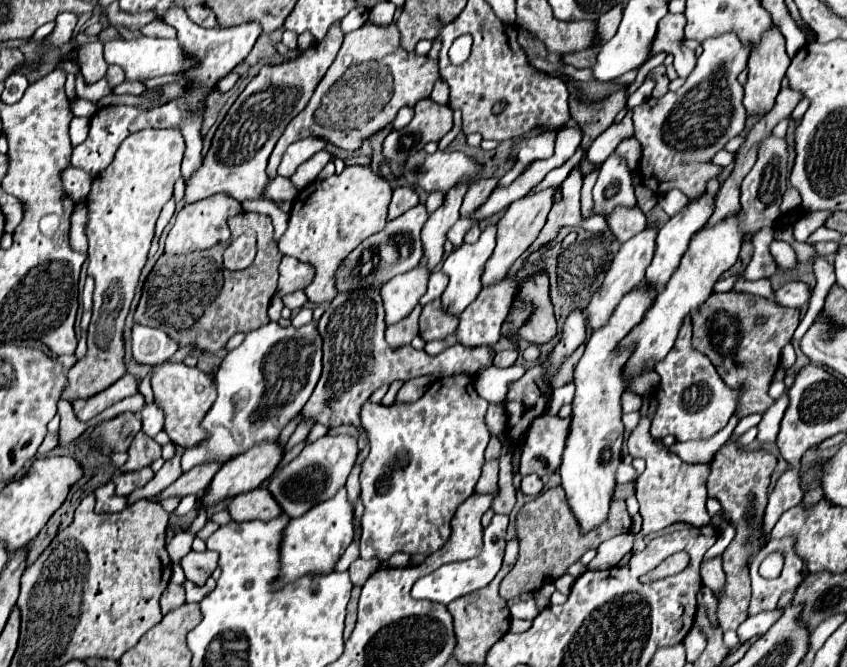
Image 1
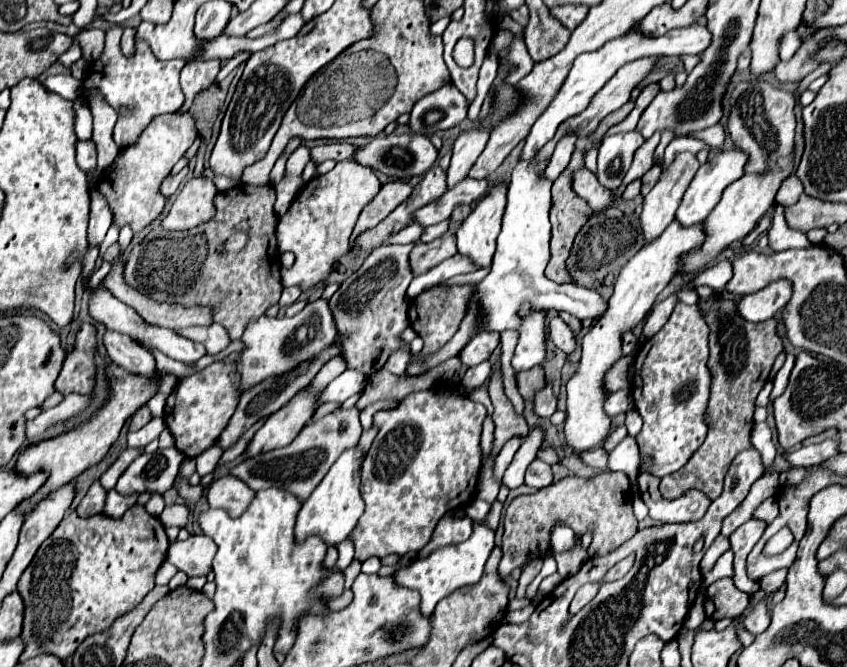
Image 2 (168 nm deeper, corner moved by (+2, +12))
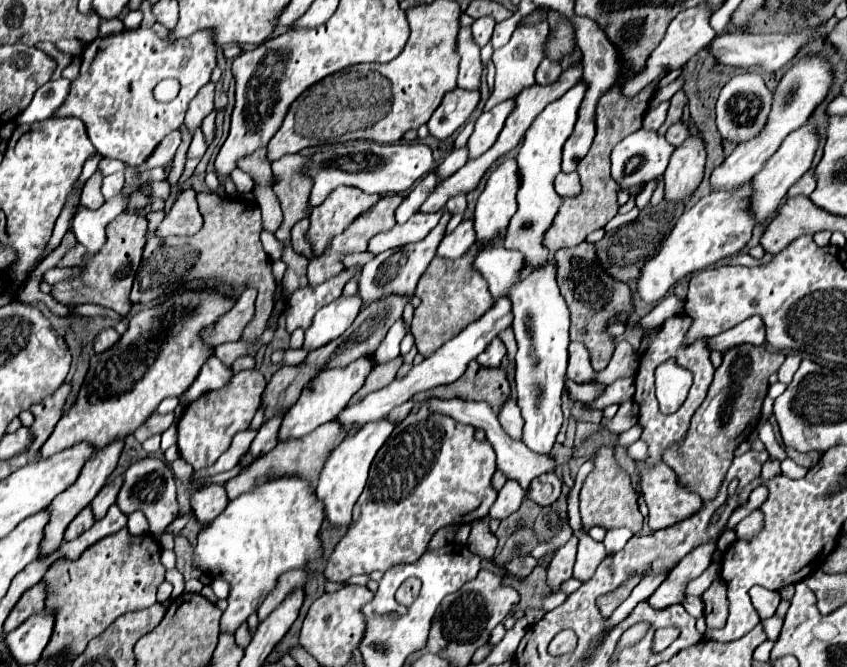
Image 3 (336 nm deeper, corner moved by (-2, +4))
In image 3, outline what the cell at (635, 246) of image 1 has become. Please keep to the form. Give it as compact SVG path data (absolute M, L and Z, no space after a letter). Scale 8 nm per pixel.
M690 135L682 145L678 145L670 157L670 165L664 173L666 199L678 203L690 197L702 181L706 161L706 143L696 135Z

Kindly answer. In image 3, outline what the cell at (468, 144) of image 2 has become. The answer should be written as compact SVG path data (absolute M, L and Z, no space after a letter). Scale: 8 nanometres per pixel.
M506 99L478 117L476 129L474 129L472 137L468 139L468 157L470 159L482 155L488 147L494 145L510 111L514 111L514 99Z

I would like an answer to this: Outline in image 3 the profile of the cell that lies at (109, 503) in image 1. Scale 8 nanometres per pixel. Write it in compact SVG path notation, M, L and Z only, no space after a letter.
M86 507L86 509L80 511L80 515L76 515L74 521L66 527L66 531L64 531L64 541L72 541L72 539L76 539L76 537L82 535L92 523L94 523L92 511L90 511L90 507Z

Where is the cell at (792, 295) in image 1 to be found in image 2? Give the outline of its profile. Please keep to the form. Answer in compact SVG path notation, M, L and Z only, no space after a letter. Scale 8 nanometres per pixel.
M778 279L770 285L766 285L762 291L756 291L754 295L744 295L738 299L738 313L752 321L766 321L774 317L790 299L792 287L788 279Z

